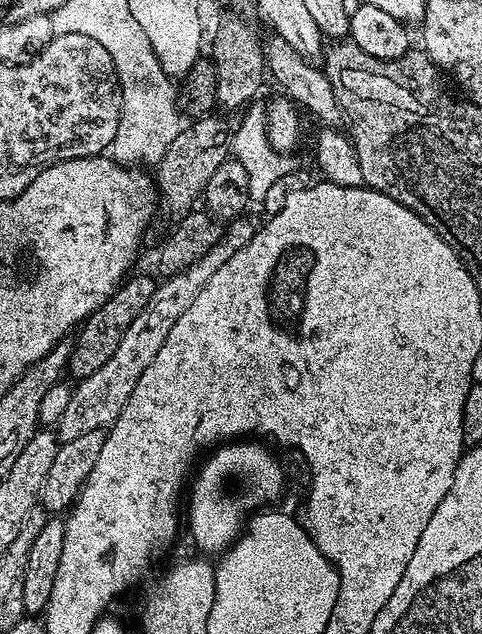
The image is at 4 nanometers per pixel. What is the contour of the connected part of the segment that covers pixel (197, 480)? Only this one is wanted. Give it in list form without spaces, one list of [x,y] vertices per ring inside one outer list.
[[[236,440],[231,444],[221,444],[215,447],[199,463],[198,469],[191,479],[190,493],[186,498],[186,506],[188,502],[188,526],[192,529],[192,538],[196,541],[197,548],[205,550],[208,554],[216,556],[226,551],[241,533],[242,523],[245,521],[246,515],[257,508],[267,507],[269,505],[267,502],[274,501],[284,490],[284,470],[280,467],[279,460],[266,447],[255,446],[252,442],[255,441]]]

